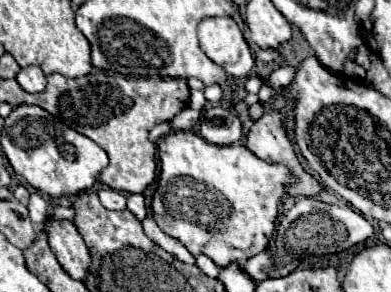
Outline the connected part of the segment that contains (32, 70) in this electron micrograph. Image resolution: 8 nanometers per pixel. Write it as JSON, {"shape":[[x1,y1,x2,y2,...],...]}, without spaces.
{"shape":[[27,66,17,74,17,82,25,92,43,92,45,90,45,74,39,66]]}

